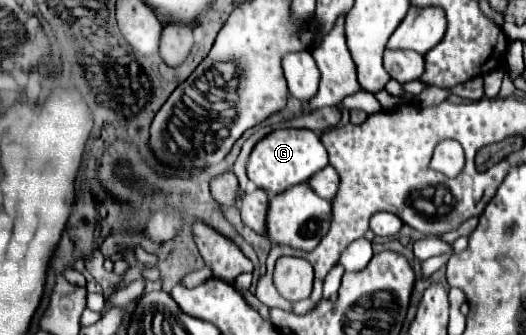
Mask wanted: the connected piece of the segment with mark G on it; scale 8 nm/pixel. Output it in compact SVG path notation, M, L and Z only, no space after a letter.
M279 129L263 137L253 147L247 163L247 175L259 189L271 195L279 195L297 183L307 183L315 173L327 167L327 163L327 149L323 147L317 133L309 129Z

